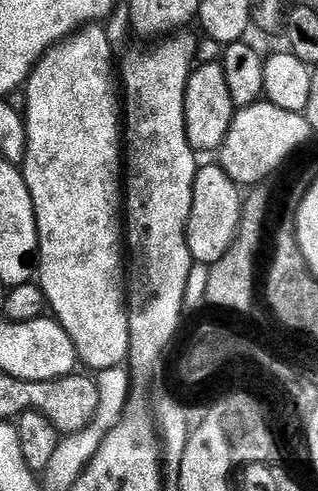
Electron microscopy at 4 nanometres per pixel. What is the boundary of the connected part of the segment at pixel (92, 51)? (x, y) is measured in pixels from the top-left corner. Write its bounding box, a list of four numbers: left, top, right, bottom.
[21,24,129,372]

